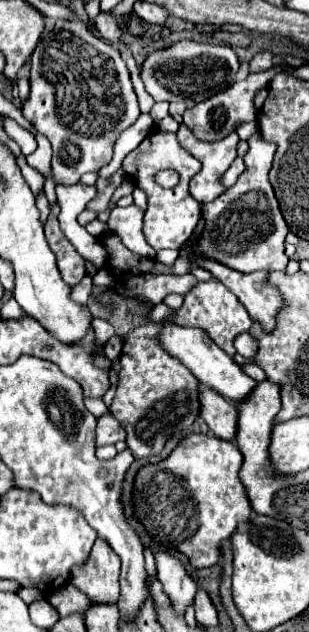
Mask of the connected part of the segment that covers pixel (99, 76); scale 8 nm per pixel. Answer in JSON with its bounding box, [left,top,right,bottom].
[22,20,140,184]

